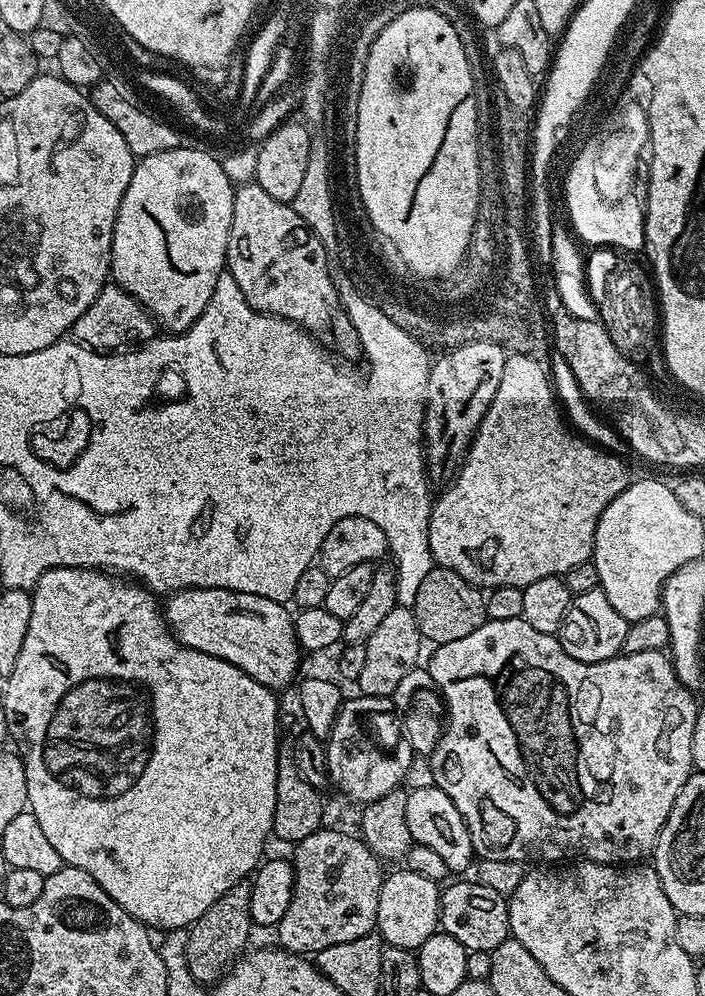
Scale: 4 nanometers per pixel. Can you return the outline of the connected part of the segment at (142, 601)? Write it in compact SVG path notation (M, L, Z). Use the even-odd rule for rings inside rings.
M51 568L42 574L42 578L38 578L35 588L31 589L31 594L30 630L26 630L26 642L22 642L22 654L18 654L18 663L14 665L12 673L3 681L4 700L2 700L2 707L6 710L6 726L9 737L14 741L14 744L16 740L17 746L15 745L15 747L18 749L18 755L23 760L26 770L28 808L34 814L34 818L38 818L38 826L42 826L42 830L46 833L46 839L54 845L54 850L58 850L65 865L78 870L86 870L86 874L90 874L90 878L94 878L94 882L98 882L98 886L102 886L102 890L106 890L106 894L110 894L110 898L114 898L114 902L118 902L118 906L122 906L122 910L126 910L126 914L140 920L152 930L157 930L156 928L187 929L198 918L202 918L202 914L206 914L206 910L210 910L210 906L214 906L214 902L218 902L218 898L222 898L222 894L226 894L226 890L230 890L230 886L247 881L255 873L265 855L265 853L263 854L264 843L272 836L276 783L278 782L278 758L280 757L280 740L278 735L276 736L276 719L280 716L280 708L276 705L277 693L273 689L262 686L262 682L254 682L254 678L250 678L250 674L246 674L238 666L234 666L222 658L214 658L210 654L202 654L198 650L179 644L176 637L172 635L172 631L169 630L167 623L162 622L162 608L159 603L156 605L157 597L139 583L117 578L99 568Z

